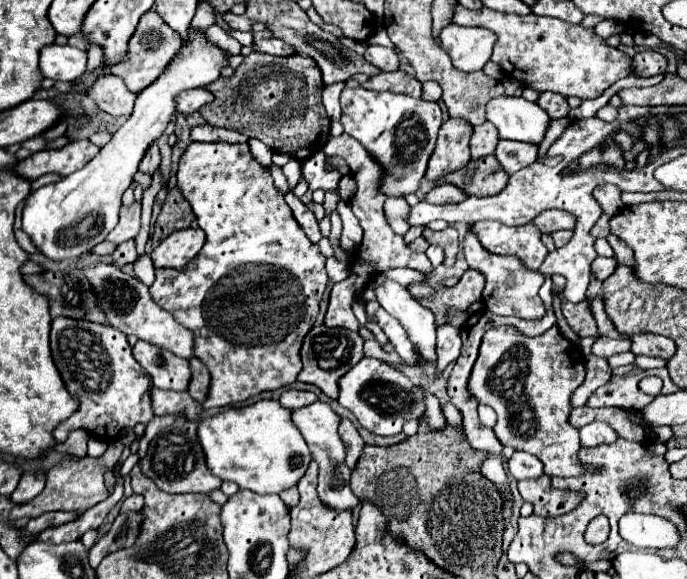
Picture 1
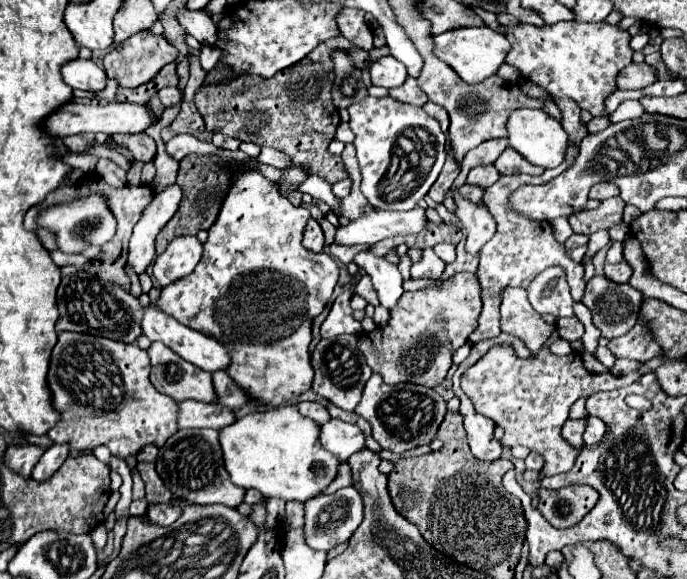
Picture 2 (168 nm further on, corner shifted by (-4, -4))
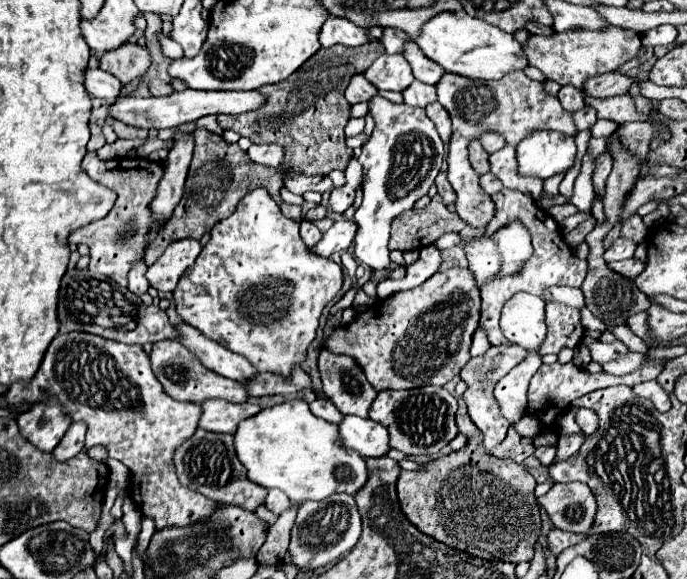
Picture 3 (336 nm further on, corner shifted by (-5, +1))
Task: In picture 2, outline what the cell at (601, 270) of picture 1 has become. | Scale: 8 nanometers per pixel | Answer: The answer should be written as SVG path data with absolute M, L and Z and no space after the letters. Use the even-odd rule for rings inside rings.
M618 262L618 264L606 264L604 266L604 274L606 274L606 278L608 280L612 280L612 282L620 282L620 284L624 284L624 282L628 282L628 278L630 278L630 274L632 274L632 268L626 264L626 262Z

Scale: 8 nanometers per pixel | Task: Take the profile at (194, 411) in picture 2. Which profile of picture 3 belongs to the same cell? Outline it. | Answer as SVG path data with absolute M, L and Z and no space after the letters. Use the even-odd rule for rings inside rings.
M209 399L201 407L203 407L203 415L199 419L199 427L211 433L231 433L231 435L235 435L237 425L243 419L257 415L263 409L261 405L253 405L253 403L235 405L219 399Z

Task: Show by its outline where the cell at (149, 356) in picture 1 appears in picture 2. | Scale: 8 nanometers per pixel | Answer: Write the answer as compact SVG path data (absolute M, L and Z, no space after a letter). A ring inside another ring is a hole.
M152 342L148 348L152 362L150 382L154 388L176 402L180 400L200 400L214 402L216 394L212 388L212 374L196 368L194 364L182 360L162 342Z

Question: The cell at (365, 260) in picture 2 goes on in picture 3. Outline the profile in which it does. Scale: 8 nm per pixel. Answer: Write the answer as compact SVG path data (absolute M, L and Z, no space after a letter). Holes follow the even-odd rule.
M377 95L369 101L369 111L375 119L375 129L359 157L363 165L363 203L353 217L357 223L353 255L371 269L387 269L391 265L387 249L391 221L429 191L441 171L445 145L425 109L395 105Z

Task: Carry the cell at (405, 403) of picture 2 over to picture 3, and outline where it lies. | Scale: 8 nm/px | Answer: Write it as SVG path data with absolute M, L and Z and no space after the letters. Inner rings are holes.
M419 387L419 389L409 389L409 391L381 391L371 405L371 419L385 425L391 433L391 447L405 453L405 455L435 455L439 453L451 439L457 437L457 423L455 423L455 413L457 413L457 399L445 389L445 387Z

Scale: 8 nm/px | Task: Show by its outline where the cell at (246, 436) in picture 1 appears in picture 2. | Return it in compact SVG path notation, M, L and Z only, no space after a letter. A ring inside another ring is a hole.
M284 404L280 408L268 408L264 412L254 412L236 420L234 424L220 430L220 446L230 480L240 488L254 488L262 492L262 496L266 498L276 496L282 500L300 500L300 502L314 498L334 480L338 466L336 456L322 450L318 442L318 430L320 426L314 420L302 416L292 404Z

